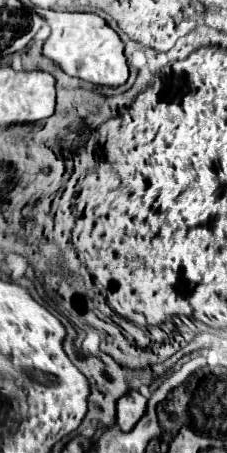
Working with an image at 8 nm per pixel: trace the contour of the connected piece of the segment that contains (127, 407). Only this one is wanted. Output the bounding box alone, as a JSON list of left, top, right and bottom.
[117,390,147,430]

